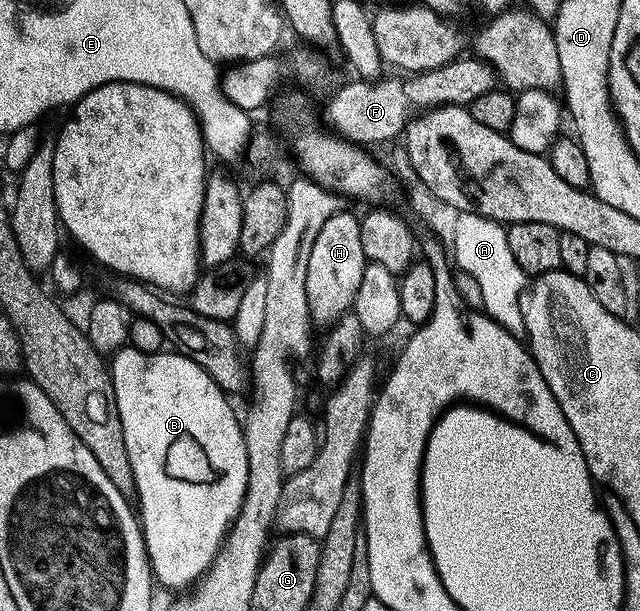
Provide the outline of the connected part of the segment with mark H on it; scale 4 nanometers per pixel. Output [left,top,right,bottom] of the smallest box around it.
[307,227,367,326]

